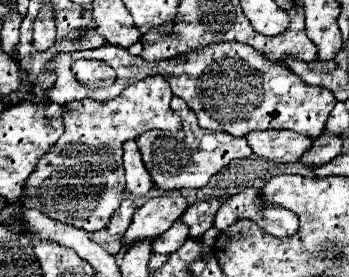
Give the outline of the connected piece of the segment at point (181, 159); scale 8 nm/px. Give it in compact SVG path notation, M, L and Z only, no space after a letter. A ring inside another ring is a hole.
M173 96L171 110L181 116L183 126L177 132L167 130L149 130L143 132L135 142L143 154L143 162L153 178L153 182L161 190L181 190L181 188L201 188L209 182L213 174L217 174L223 166L227 166L235 158L249 158L253 154L251 146L245 138L233 138L227 132L209 132L199 128L197 118L189 112L189 106Z

